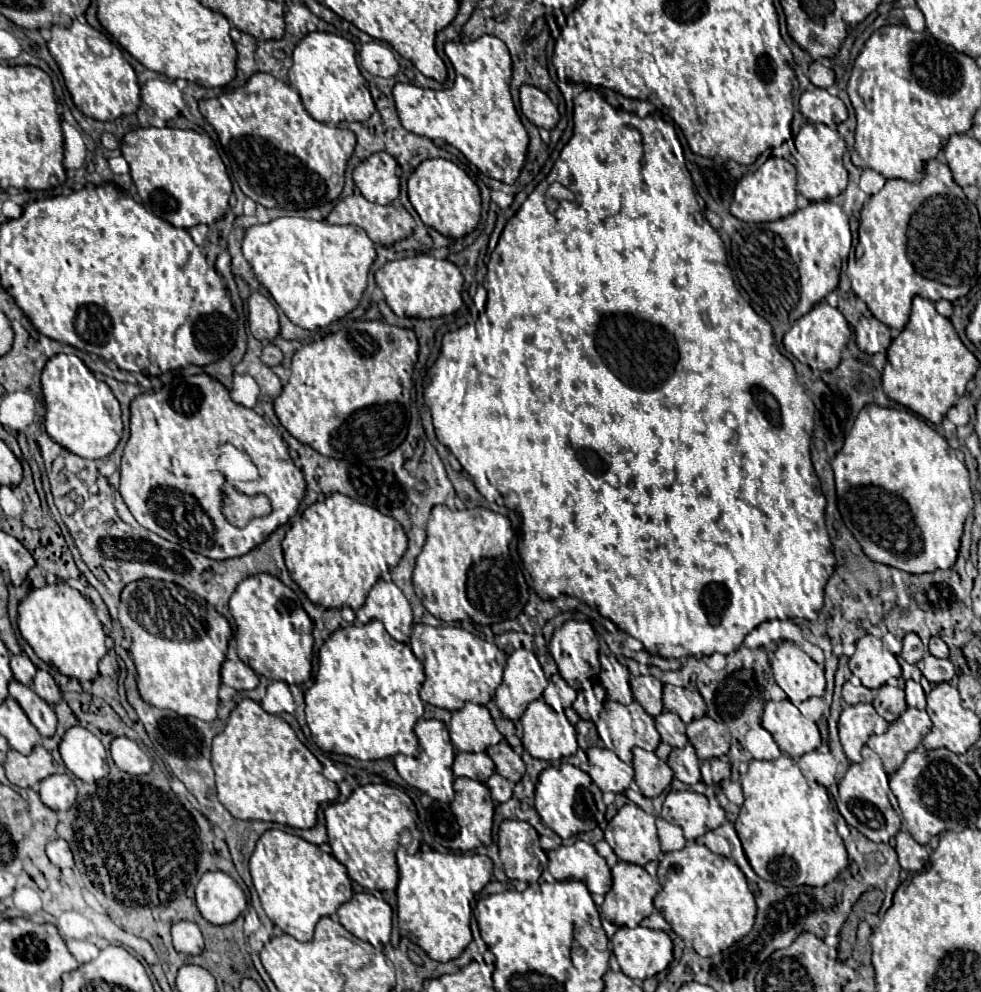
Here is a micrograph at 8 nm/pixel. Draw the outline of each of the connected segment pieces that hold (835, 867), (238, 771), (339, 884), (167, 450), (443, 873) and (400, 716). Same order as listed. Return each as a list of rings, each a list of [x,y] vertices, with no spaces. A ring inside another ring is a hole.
[[[754,728],[746,734],[746,748],[756,760],[750,760],[746,776],[740,778],[746,800],[734,828],[752,870],[762,880],[780,886],[824,886],[832,882],[848,866],[848,854],[836,832],[826,788],[806,780],[798,768],[798,758],[794,760],[780,752],[764,728]]]
[[[250,698],[234,706],[226,728],[212,740],[212,768],[222,806],[240,820],[266,820],[312,828],[322,802],[338,798],[338,786],[324,778],[322,764],[298,740],[288,722],[268,714]]]
[[[266,830],[260,836],[250,856],[250,876],[266,916],[274,926],[300,942],[312,940],[318,920],[334,916],[336,910],[352,898],[352,882],[346,866],[332,854],[322,852],[316,844],[284,830]]]
[[[208,374],[190,376],[174,386],[164,386],[158,392],[138,394],[130,402],[130,438],[124,446],[122,464],[120,464],[120,494],[122,494],[124,504],[136,518],[136,522],[142,524],[146,530],[158,534],[160,538],[164,538],[168,542],[176,542],[182,548],[188,548],[188,550],[198,552],[212,560],[244,556],[254,546],[262,544],[278,526],[286,524],[298,512],[304,492],[306,492],[304,476],[294,466],[292,458],[288,456],[288,448],[280,440],[274,426],[270,426],[254,410],[232,402],[228,390],[216,378],[210,378]],[[224,442],[234,444],[236,448],[240,448],[254,460],[254,464],[258,466],[260,476],[262,476],[262,480],[254,482],[254,484],[260,486],[260,492],[266,494],[272,502],[272,514],[268,514],[264,518],[254,518],[244,528],[236,528],[236,526],[228,524],[226,518],[222,516],[220,486],[224,480],[218,474],[212,474],[216,470],[214,468],[216,466],[216,448],[218,448],[218,444],[224,444]],[[174,458],[184,458],[186,484],[180,484],[176,480],[176,476],[172,474]]]
[[[404,848],[396,852],[396,864],[400,872],[396,896],[398,896],[398,928],[400,934],[418,944],[432,960],[448,962],[462,954],[462,950],[472,940],[470,932],[470,902],[474,896],[492,880],[492,860],[482,854],[440,854],[436,850],[406,854]]]
[[[380,620],[338,628],[320,646],[318,672],[314,684],[306,690],[306,722],[316,746],[324,752],[348,754],[358,760],[380,760],[396,754],[416,756],[418,740],[414,724],[424,714],[424,704],[418,696],[422,682],[424,670],[410,646],[396,642]]]

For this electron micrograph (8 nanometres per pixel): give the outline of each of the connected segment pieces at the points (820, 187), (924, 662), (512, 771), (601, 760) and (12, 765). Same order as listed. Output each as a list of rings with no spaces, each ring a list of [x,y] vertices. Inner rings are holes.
[[[808,122],[794,137],[794,144],[799,155],[795,164],[798,193],[808,198],[810,202],[816,202],[816,200],[834,198],[840,192],[844,192],[849,180],[848,172],[842,166],[842,154],[846,150],[846,142],[836,130],[830,130],[826,124]]]
[[[926,656],[922,658],[918,664],[920,672],[924,674],[924,678],[932,684],[940,684],[940,682],[950,682],[956,672],[954,672],[954,666],[950,660],[940,660],[940,658],[934,658],[934,656]]]
[[[502,740],[500,744],[492,746],[486,750],[486,754],[492,758],[492,762],[496,764],[496,772],[512,782],[518,782],[526,770],[522,758],[508,746],[506,740]]]
[[[588,748],[590,778],[602,792],[624,792],[634,780],[634,770],[630,764],[622,762],[612,750],[606,748]]]
[[[36,746],[28,756],[22,756],[16,750],[10,750],[4,762],[4,770],[10,784],[18,788],[34,788],[46,776],[56,774],[58,764],[52,760],[48,750],[44,750],[42,746]]]

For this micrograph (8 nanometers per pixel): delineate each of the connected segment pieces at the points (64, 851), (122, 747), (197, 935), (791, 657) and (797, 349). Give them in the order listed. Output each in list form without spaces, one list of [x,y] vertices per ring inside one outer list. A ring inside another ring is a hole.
[[[62,838],[48,842],[46,854],[48,854],[50,862],[52,862],[54,866],[58,866],[58,868],[72,868],[72,866],[74,866],[74,856],[72,856],[68,844],[66,844]]]
[[[124,736],[114,738],[110,746],[110,754],[114,764],[130,776],[142,776],[152,770],[152,762],[146,756],[146,752],[130,738],[124,738]]]
[[[178,922],[172,926],[172,944],[182,954],[200,954],[204,950],[202,932],[194,922]]]
[[[780,642],[770,664],[776,684],[786,692],[794,706],[824,694],[824,668],[794,642]]]
[[[820,302],[800,320],[796,320],[796,324],[784,334],[784,348],[796,360],[808,364],[812,370],[834,370],[840,364],[840,354],[846,348],[848,338],[850,328],[842,312],[838,308],[832,308],[828,302]]]

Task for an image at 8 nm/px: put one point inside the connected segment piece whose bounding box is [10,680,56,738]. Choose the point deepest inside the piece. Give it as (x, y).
(42, 715)

